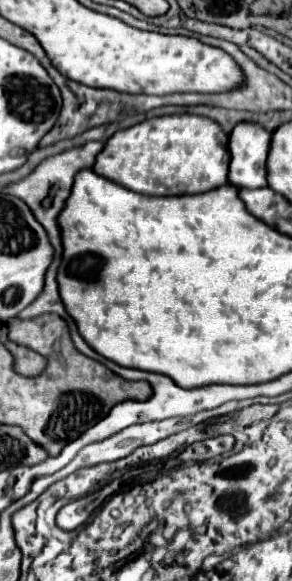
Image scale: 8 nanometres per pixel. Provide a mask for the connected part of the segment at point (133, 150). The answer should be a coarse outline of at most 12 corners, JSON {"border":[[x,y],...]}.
{"border":[[192,114],[116,132],[92,170],[150,196],[228,184],[228,136]]}

